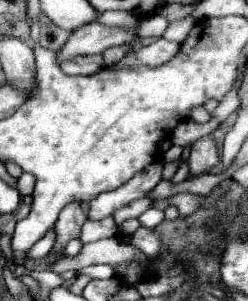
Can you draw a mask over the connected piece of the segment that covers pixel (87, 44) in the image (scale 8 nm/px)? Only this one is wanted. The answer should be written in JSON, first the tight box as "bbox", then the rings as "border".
{"bbox":[57,21,137,65],"border":[[[93,21],[93,25],[85,25],[83,29],[77,29],[75,33],[71,33],[67,43],[57,53],[57,63],[61,65],[63,61],[69,61],[77,55],[103,53],[113,45],[125,45],[127,41],[133,41],[133,39],[137,39],[137,35],[117,27],[105,27],[99,21]]]}

